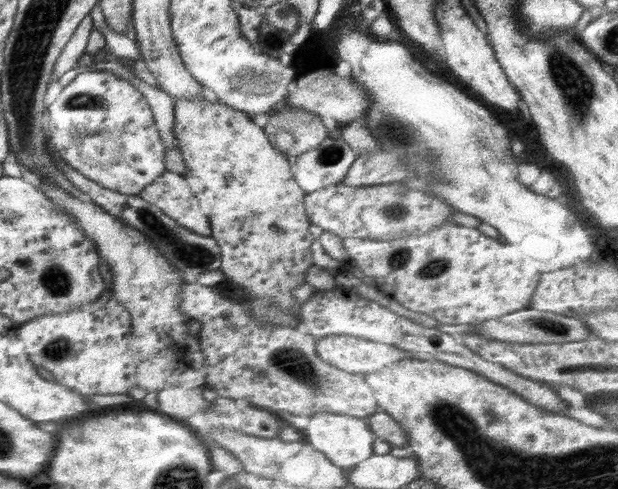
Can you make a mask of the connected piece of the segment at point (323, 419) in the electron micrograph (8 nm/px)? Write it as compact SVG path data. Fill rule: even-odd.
M319 412L310 416L310 421L305 432L305 442L314 450L325 454L326 458L345 470L350 470L370 458L373 453L373 443L376 441L375 433L373 433L364 418L353 417L347 414L338 414L331 412Z

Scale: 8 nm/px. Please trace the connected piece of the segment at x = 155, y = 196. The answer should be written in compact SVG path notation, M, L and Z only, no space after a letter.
M163 172L137 195L163 210L188 230L207 237L211 236L210 221L201 210L202 202L196 200L196 194L190 190L189 183L183 175Z

